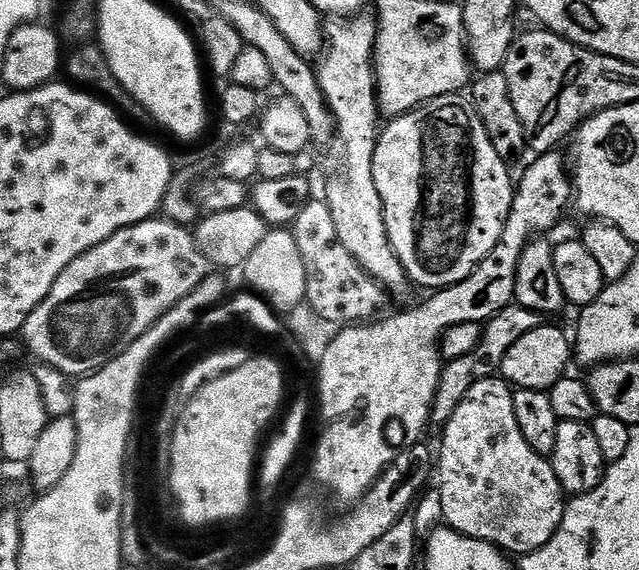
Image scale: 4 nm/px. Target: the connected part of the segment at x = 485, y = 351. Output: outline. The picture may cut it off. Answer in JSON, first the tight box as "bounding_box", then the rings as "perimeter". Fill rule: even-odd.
{"bounding_box":[431,302,545,426],"perimeter":[[[512,302],[508,308],[501,310],[493,319],[483,324],[483,337],[481,342],[469,354],[463,358],[446,361],[443,365],[443,373],[439,375],[439,386],[435,395],[435,404],[431,408],[431,424],[442,426],[449,422],[453,410],[461,406],[465,394],[477,382],[492,379],[502,369],[505,354],[509,354],[509,346],[517,342],[517,338],[525,338],[529,330],[539,328],[545,323],[544,317],[540,313],[529,310],[525,306]]]}

